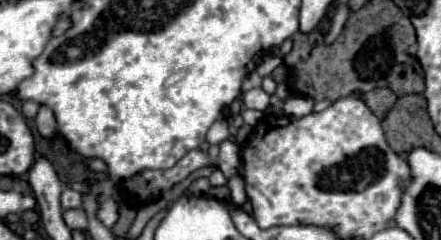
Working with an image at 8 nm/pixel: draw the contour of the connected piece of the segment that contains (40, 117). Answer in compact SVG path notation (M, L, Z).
M39 105L39 113L35 117L35 123L37 123L37 129L43 137L49 137L55 133L55 125L57 125L55 115L47 105Z

